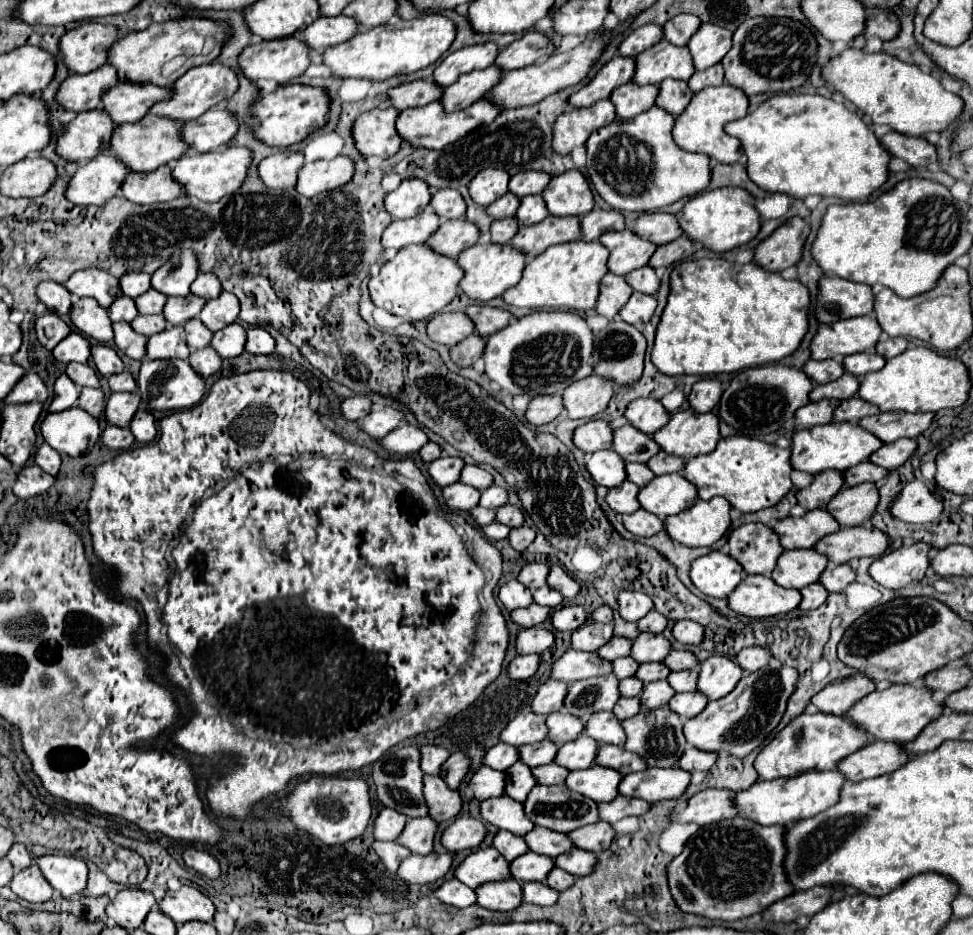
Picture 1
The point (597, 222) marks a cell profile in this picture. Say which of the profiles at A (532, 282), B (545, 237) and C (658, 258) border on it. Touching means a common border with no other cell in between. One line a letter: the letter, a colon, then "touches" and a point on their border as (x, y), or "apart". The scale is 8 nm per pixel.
A: touches (589, 241)
B: touches (581, 228)
C: apart

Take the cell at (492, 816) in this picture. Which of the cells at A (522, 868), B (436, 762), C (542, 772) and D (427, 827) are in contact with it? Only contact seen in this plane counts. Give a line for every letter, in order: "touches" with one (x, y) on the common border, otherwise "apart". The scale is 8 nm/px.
A: apart
B: apart
C: apart
D: apart

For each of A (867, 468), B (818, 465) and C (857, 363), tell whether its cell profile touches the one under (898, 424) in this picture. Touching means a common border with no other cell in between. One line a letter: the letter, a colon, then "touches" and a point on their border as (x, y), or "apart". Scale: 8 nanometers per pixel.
A: apart
B: touches (870, 433)
C: apart

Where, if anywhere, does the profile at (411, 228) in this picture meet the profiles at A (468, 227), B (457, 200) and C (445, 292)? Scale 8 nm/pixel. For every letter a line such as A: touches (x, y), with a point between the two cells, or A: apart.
A: touches (435, 231)
B: touches (435, 213)
C: touches (413, 243)

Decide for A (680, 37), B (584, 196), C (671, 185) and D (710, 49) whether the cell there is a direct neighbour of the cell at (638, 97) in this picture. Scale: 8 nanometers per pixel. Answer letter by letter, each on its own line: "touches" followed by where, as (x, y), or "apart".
A: apart
B: apart
C: touches (635, 115)
D: apart

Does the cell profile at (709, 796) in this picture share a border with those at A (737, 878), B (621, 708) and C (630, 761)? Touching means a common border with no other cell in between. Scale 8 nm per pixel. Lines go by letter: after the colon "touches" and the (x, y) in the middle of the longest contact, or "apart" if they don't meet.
A: touches (719, 821)
B: apart
C: apart

